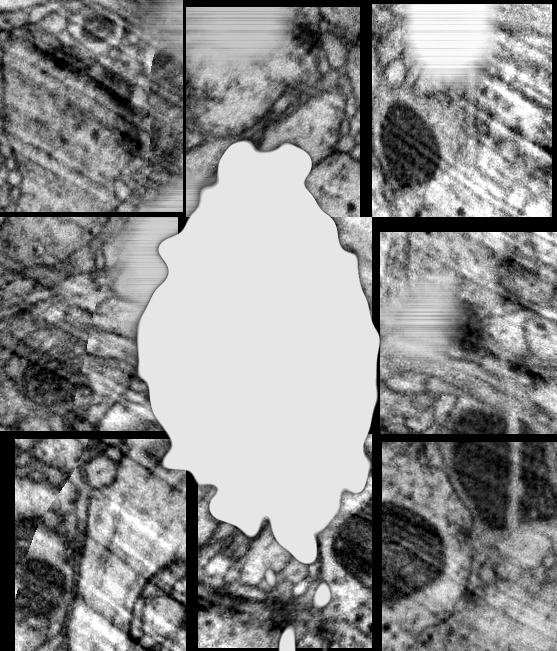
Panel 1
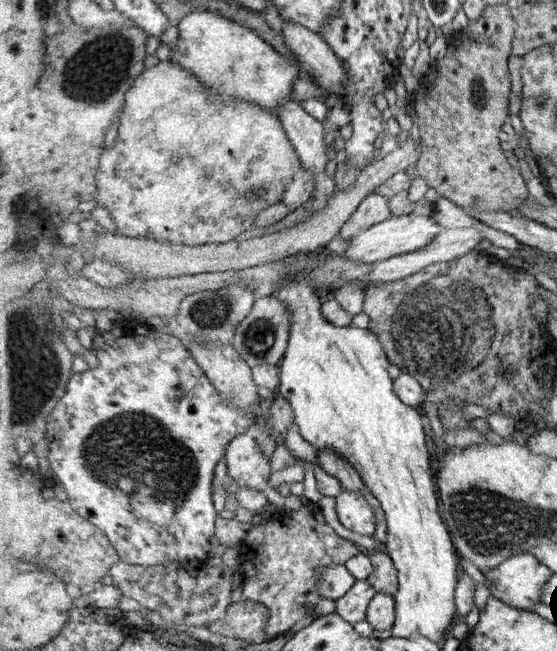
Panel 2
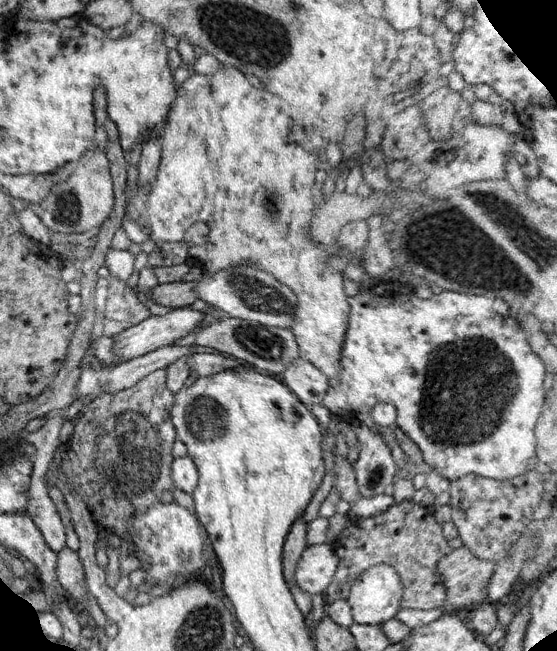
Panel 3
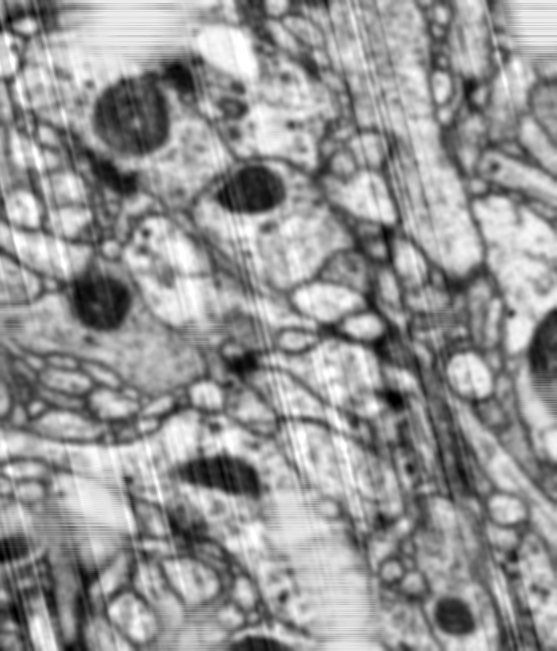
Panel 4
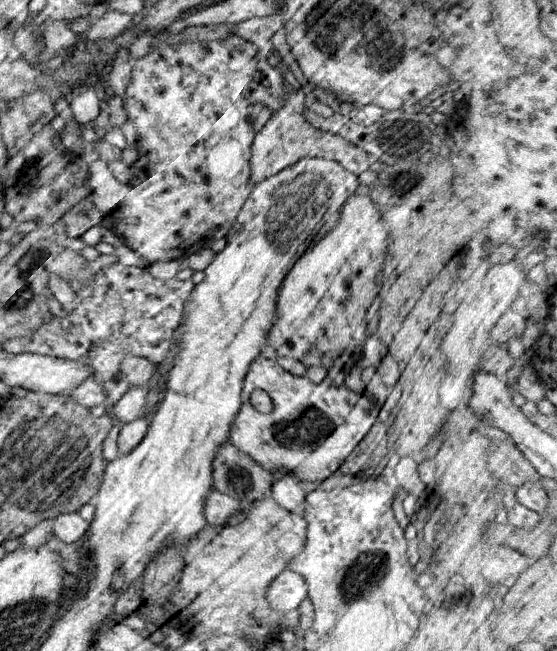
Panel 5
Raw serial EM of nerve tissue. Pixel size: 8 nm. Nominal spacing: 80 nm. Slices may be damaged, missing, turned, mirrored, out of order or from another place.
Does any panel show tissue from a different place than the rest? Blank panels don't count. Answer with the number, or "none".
4

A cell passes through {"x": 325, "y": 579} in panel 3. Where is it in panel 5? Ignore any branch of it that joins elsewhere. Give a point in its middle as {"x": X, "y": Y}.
{"x": 116, "y": 647}

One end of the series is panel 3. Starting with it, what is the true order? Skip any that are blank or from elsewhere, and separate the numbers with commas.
3, 1, 2, 5

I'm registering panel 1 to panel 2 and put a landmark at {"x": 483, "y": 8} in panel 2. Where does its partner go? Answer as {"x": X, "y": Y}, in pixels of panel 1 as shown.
{"x": 37, "y": 33}

